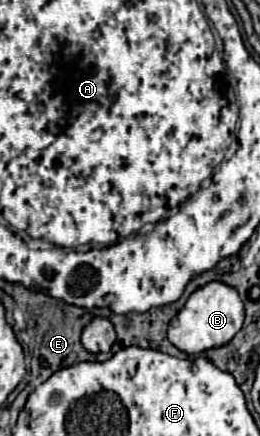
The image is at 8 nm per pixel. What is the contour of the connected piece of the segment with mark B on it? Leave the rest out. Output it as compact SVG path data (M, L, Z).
M209 282L207 286L195 290L183 310L171 320L169 342L185 354L201 354L209 348L221 348L229 344L231 338L241 330L243 318L243 302L237 290L221 282Z

